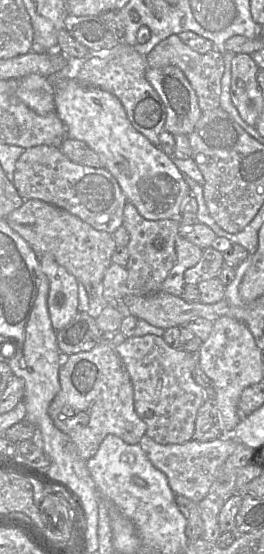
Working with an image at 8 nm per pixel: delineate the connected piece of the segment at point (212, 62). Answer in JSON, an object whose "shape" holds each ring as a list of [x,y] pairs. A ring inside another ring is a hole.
{"shape":[[[171,35],[158,43],[145,57],[148,68],[176,66],[186,76],[194,89],[202,113],[220,107],[221,81],[225,71],[224,57],[216,49],[201,54],[194,51],[180,39],[179,35]]]}

